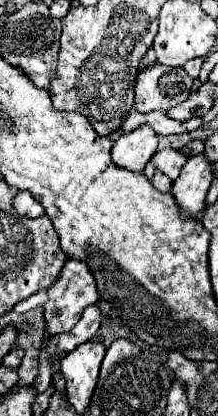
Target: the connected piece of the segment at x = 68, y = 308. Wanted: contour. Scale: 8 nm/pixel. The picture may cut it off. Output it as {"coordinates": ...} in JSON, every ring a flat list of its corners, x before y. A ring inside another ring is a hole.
{"coordinates":[[71,258,67,266,63,268,63,274,59,276,59,282,55,282,55,286,47,290,47,302,43,304,43,312,45,312,45,322,49,332,53,334,69,332,79,322,83,310,95,304,97,300,99,300,99,294,97,294,97,286,95,286,95,278,91,270,87,268,85,262]]}

